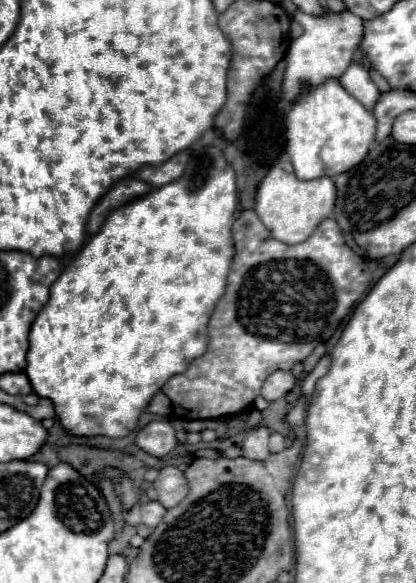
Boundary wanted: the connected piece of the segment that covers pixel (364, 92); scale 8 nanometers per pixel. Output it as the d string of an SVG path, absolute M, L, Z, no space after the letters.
M352 63L338 81L340 81L340 85L342 85L352 97L356 97L366 109L372 109L374 103L376 103L378 97L380 97L380 91L378 91L378 87L374 85L374 81L370 79L368 71L366 71L362 65L358 65L358 63Z

